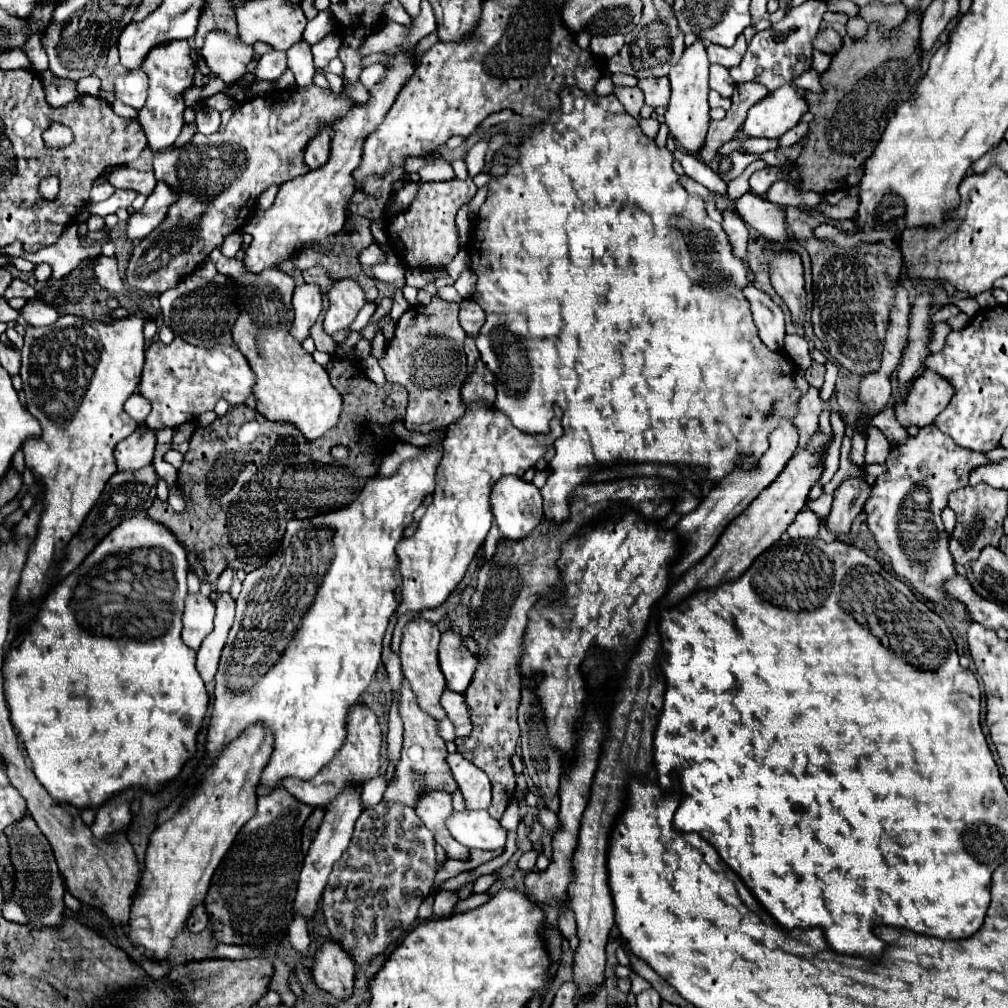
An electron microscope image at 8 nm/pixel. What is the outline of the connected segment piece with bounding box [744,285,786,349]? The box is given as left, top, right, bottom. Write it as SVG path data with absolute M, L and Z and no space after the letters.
M750 285L744 289L746 299L752 305L752 315L754 315L754 323L758 327L758 335L760 339L770 347L770 349L782 349L784 343L784 313L782 309L772 301L772 297Z

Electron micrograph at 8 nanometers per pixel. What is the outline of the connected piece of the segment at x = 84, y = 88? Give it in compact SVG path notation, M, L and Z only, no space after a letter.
M90 75L90 77L84 77L76 83L76 89L78 89L78 95L98 95L100 91L100 79L96 75Z

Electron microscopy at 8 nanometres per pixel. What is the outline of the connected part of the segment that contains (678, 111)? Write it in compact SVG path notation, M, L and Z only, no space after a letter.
M698 39L692 47L688 47L682 55L682 59L678 61L678 65L674 65L670 69L670 85L672 85L672 99L666 107L664 119L670 127L670 135L674 137L674 141L684 147L688 153L698 155L706 133L708 133L708 125L710 125L710 105L708 105L708 57L706 57L706 45Z

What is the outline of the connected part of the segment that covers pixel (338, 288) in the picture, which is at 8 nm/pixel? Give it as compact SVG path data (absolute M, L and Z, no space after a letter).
M340 279L328 293L328 299L330 299L330 307L324 319L324 331L328 335L348 329L350 323L358 317L358 311L366 303L364 291L352 279Z

